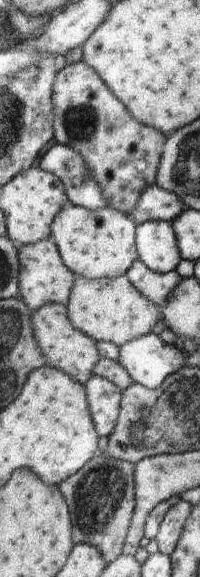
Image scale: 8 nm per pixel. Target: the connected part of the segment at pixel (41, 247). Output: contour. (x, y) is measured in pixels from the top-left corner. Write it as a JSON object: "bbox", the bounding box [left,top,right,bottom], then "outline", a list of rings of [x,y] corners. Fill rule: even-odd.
{"bbox":[17,238,74,311],"outline":[[[47,238],[33,244],[17,245],[17,251],[18,259],[20,259],[20,271],[17,280],[23,302],[31,306],[32,311],[51,303],[66,306],[69,302],[68,295],[70,295],[72,283],[74,283],[74,275],[66,269],[66,263],[63,261],[55,241],[52,238]]]}

